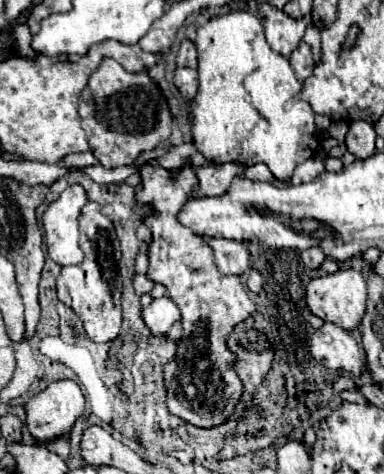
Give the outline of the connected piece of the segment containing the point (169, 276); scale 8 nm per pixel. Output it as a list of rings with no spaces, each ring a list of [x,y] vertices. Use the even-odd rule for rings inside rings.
[[[152,159],[140,167],[140,177],[142,181],[136,193],[136,203],[140,207],[148,205],[154,211],[144,217],[144,225],[152,233],[152,241],[148,245],[150,267],[146,277],[166,287],[168,297],[176,301],[182,313],[180,321],[184,329],[176,349],[176,363],[170,361],[164,365],[166,405],[172,415],[186,423],[210,429],[230,419],[244,393],[244,385],[232,367],[236,355],[226,347],[226,339],[238,323],[246,321],[254,313],[256,307],[248,299],[240,277],[224,277],[218,273],[210,259],[208,241],[176,219],[198,185],[190,161],[186,161],[182,169],[170,171]]]

